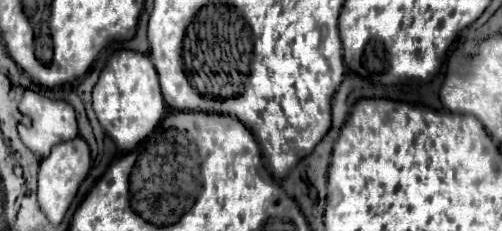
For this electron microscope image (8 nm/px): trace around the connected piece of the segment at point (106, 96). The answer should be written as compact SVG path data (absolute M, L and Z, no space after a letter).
M128 49L114 53L102 69L98 83L94 85L92 105L100 125L114 139L118 149L124 153L132 151L148 133L152 133L166 111L156 67L152 67L150 55Z

